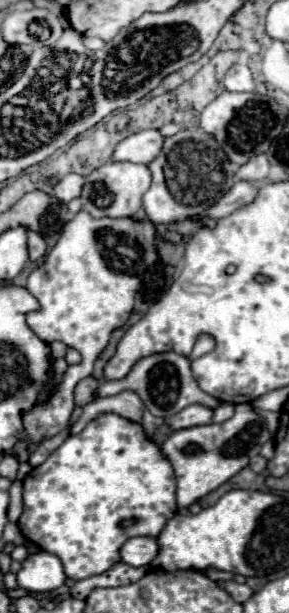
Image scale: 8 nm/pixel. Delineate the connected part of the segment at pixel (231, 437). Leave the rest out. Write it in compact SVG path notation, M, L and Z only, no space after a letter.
M239 404L235 416L223 424L193 426L171 432L171 436L161 446L161 452L175 470L177 506L189 508L195 500L217 490L241 468L245 468L249 464L249 458L259 454L261 446L267 440L271 440L271 432L267 430L267 424L261 422L261 418L253 412L251 404Z

